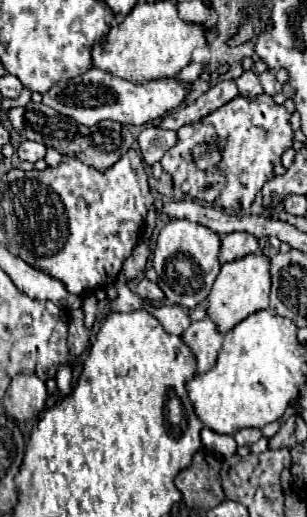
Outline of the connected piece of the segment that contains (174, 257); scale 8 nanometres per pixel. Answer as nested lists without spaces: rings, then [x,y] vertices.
[[[170,220],[158,234],[154,250],[154,268],[158,272],[158,286],[170,304],[196,308],[202,304],[220,272],[220,244],[218,232],[190,220]]]

